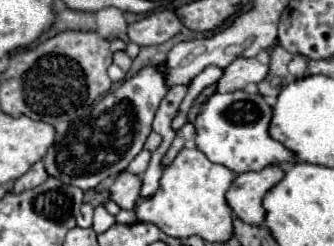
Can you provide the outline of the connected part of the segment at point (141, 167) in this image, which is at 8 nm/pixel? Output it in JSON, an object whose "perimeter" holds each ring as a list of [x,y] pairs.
{"perimeter":[[[144,148],[144,150],[142,150],[142,152],[140,152],[132,162],[130,162],[130,166],[128,166],[126,170],[128,170],[130,174],[138,174],[138,176],[144,174],[144,170],[146,170],[148,164],[150,164],[150,156],[152,156],[152,152]]]}

